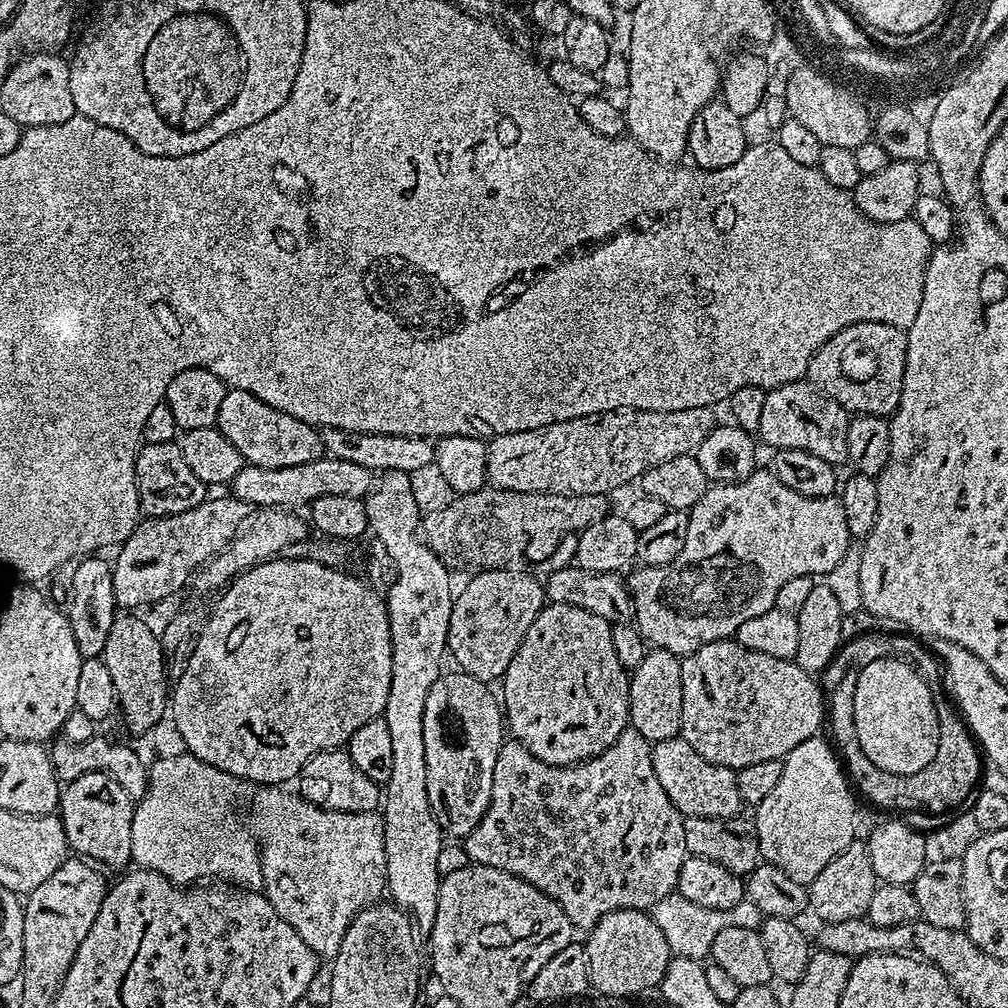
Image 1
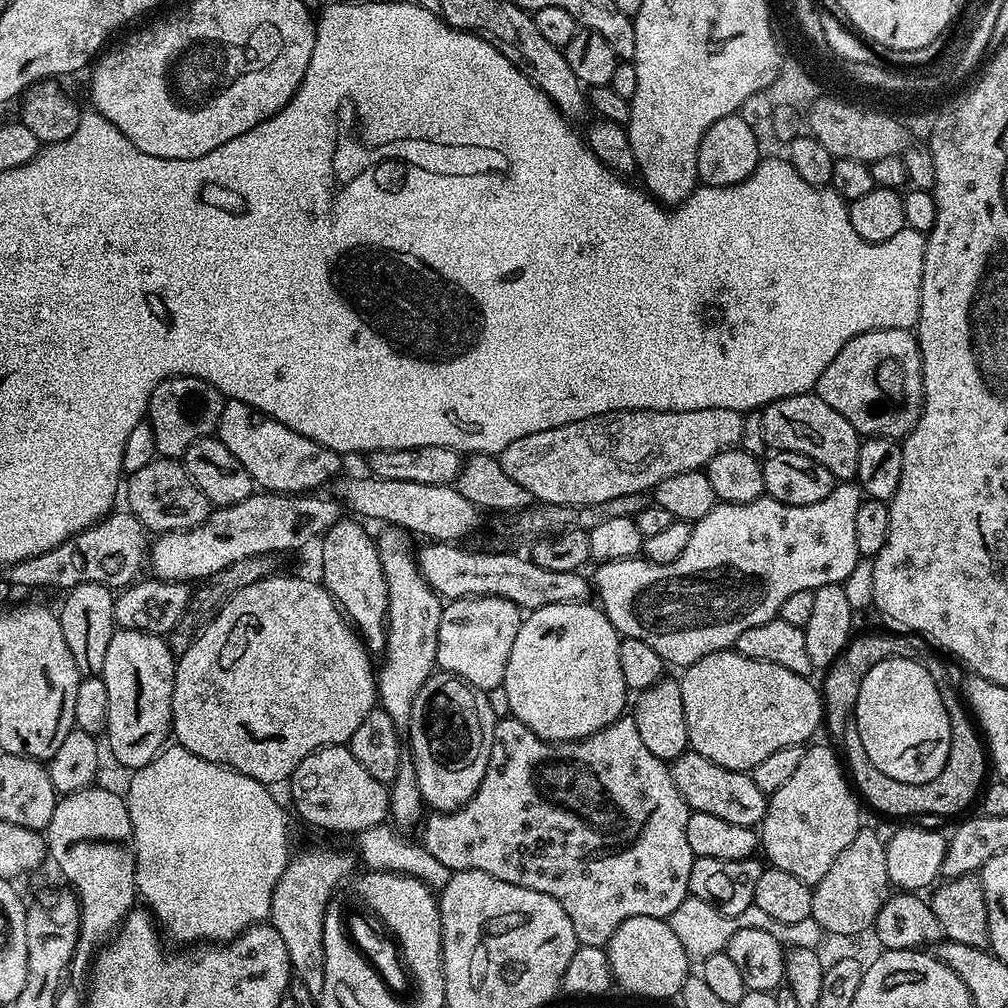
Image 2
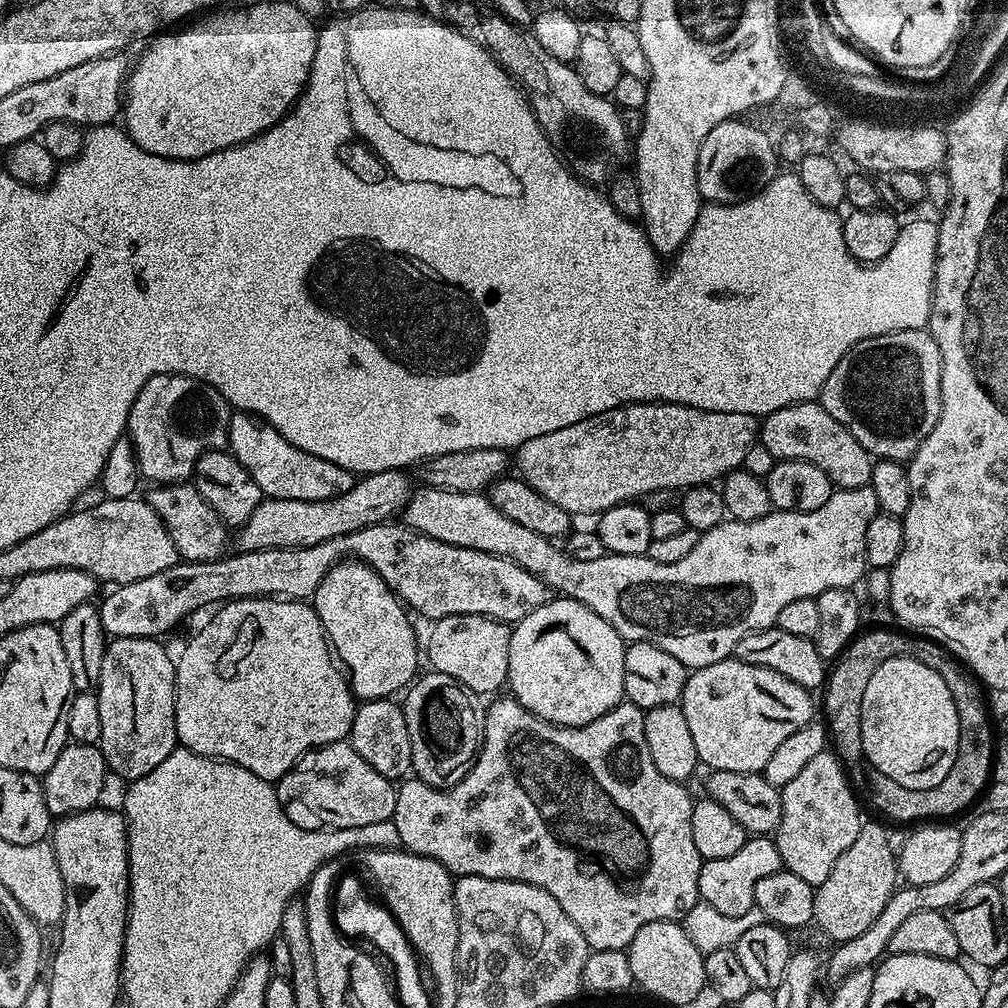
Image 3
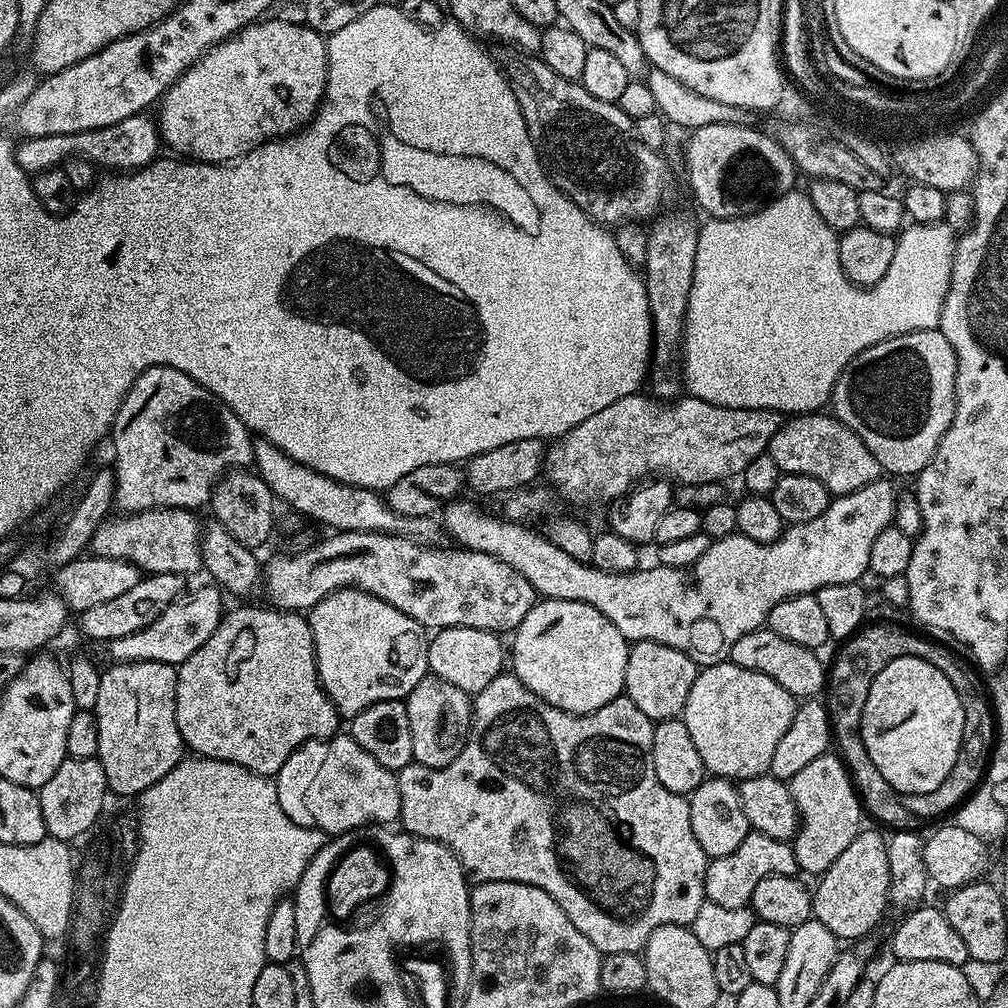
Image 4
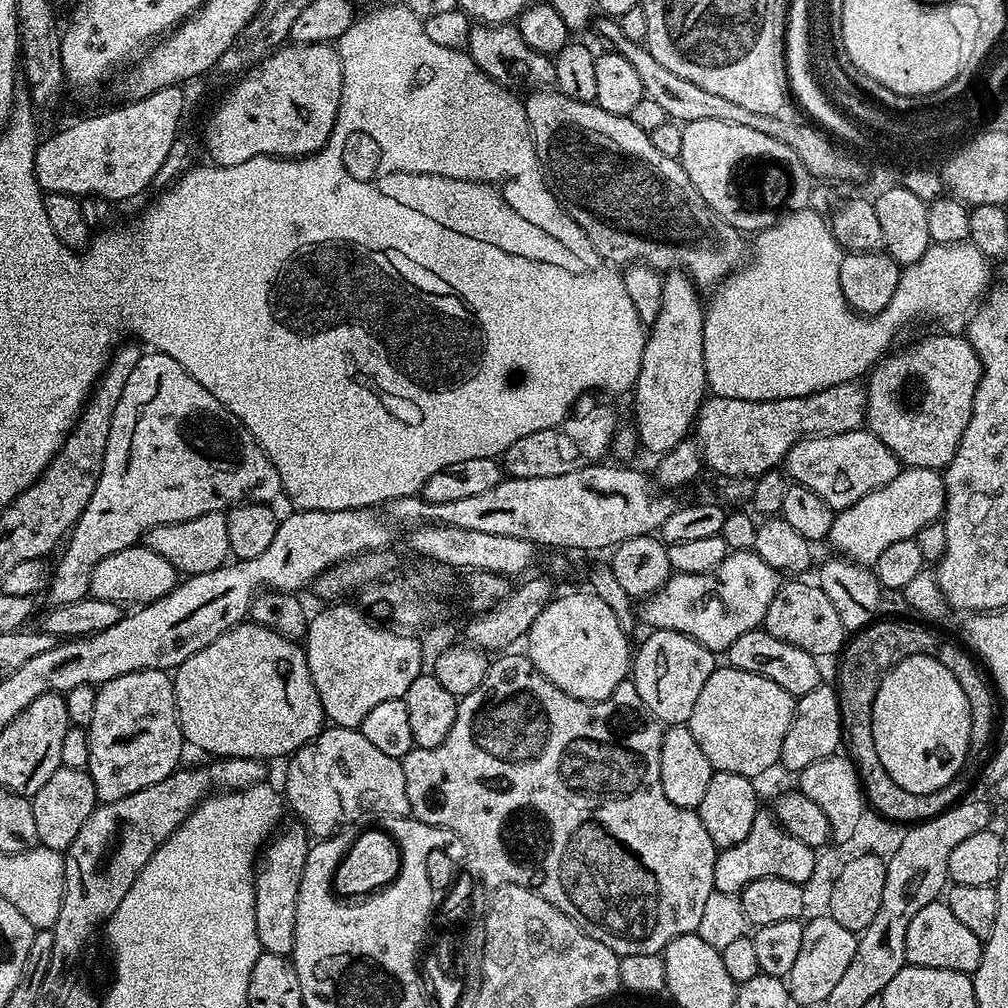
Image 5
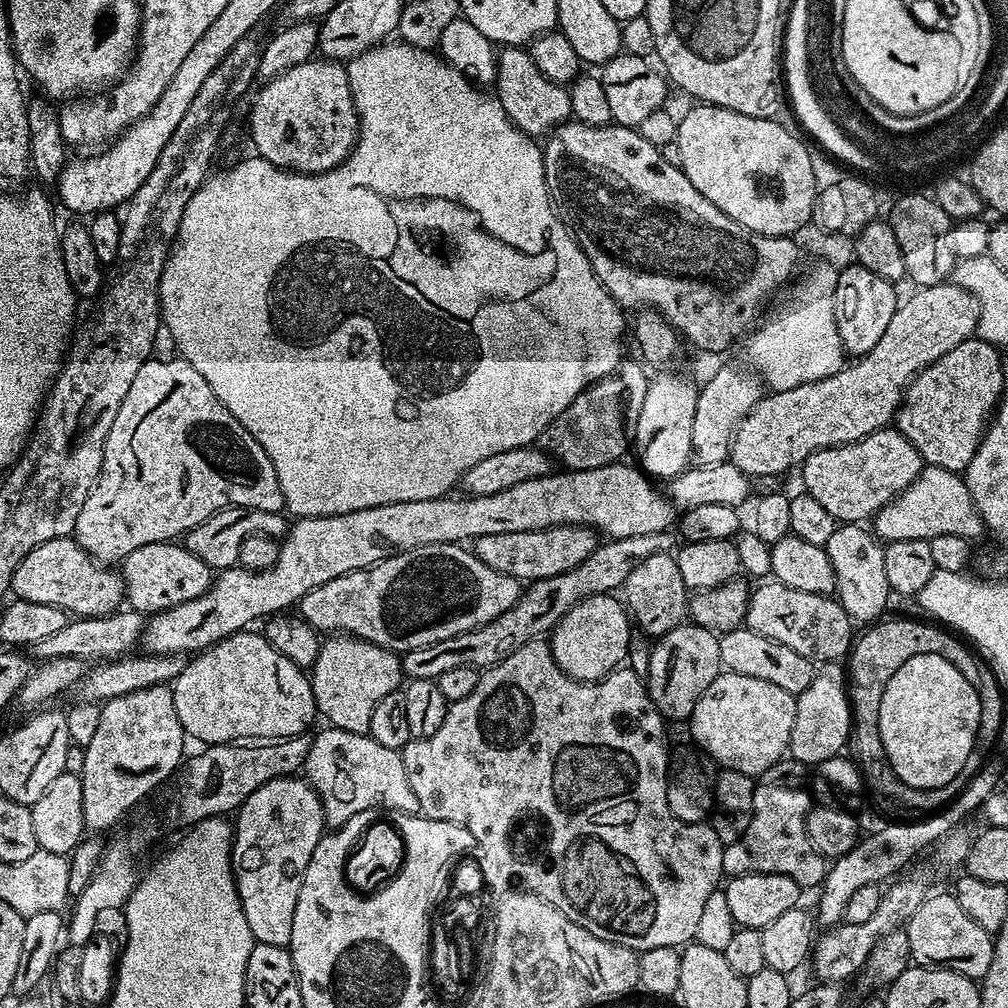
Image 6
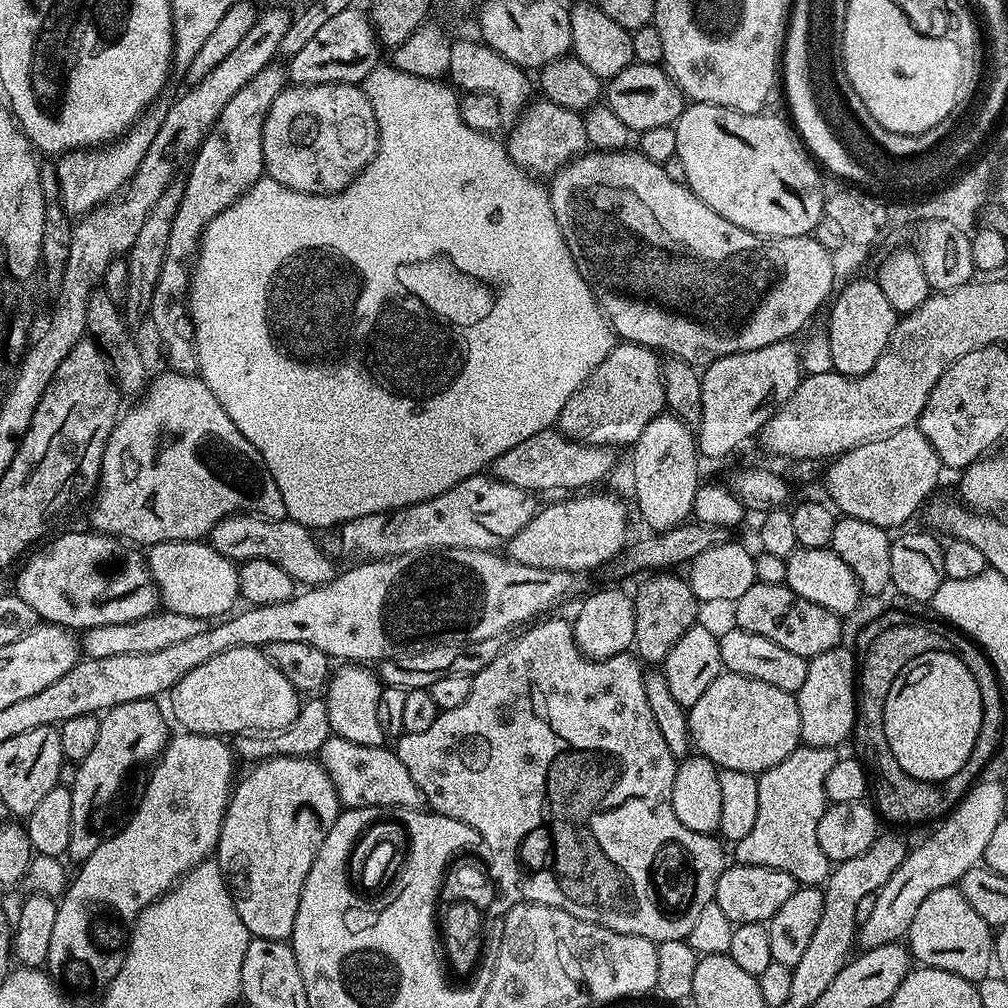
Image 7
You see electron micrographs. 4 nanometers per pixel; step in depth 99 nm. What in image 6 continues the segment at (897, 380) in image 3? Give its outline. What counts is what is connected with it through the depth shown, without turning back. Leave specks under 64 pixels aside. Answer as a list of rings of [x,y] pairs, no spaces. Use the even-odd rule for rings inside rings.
[[[969,338],[964,340],[954,350],[942,354],[938,362],[923,368],[904,392],[900,402],[900,409],[894,417],[894,427],[918,450],[925,465],[933,464],[942,466],[942,470],[963,473],[970,466],[970,458],[980,445],[980,438],[985,427],[993,415],[994,409],[1000,403],[1000,395],[1006,386],[1004,380],[1004,364],[1000,361],[1001,349],[996,345],[986,342],[982,338]]]

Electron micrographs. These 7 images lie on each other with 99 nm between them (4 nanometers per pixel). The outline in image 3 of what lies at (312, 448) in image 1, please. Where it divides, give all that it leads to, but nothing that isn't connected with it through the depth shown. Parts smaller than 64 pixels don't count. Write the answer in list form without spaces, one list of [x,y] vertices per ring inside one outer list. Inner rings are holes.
[[[233,411],[228,427],[227,451],[258,482],[261,493],[269,500],[293,500],[294,502],[322,502],[346,494],[356,484],[357,477],[326,458],[306,454],[298,450],[274,426],[270,426],[251,412]]]

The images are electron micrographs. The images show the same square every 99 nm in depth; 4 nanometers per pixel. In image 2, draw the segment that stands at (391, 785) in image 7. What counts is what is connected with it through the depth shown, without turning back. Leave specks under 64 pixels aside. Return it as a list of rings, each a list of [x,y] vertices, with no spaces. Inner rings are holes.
[[[332,744],[312,752],[293,770],[291,784],[292,804],[297,814],[316,828],[359,834],[389,819],[389,789],[362,767],[351,747]]]

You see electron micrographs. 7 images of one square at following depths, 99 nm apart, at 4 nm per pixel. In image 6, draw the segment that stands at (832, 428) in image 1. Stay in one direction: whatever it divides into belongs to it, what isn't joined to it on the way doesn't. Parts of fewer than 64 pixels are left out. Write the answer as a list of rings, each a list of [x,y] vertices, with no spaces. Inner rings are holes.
[[[889,426],[849,444],[819,448],[804,459],[798,473],[804,479],[803,491],[815,498],[829,514],[834,514],[837,522],[860,524],[871,521],[882,506],[902,494],[925,466],[910,441],[895,427]]]

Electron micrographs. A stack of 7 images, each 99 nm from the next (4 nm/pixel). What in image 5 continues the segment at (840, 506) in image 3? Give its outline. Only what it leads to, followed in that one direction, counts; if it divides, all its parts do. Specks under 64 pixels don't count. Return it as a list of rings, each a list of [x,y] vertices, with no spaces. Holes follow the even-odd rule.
[[[905,467],[894,482],[886,482],[878,490],[858,498],[854,506],[836,512],[827,538],[839,555],[856,564],[874,566],[882,550],[893,542],[915,538],[926,526],[937,523],[944,515],[944,478],[935,468]],[[732,550],[729,551],[726,559],[721,562],[721,564],[716,568],[714,574],[709,574],[707,576],[699,576],[698,574],[682,574],[681,572],[672,574],[665,584],[658,589],[651,596],[647,597],[643,601],[644,605],[644,616],[642,612],[642,620],[644,620],[649,625],[649,629],[655,630],[658,628],[665,628],[666,630],[678,630],[682,634],[686,634],[690,638],[697,640],[702,646],[706,646],[712,652],[717,654],[723,653],[728,649],[734,642],[734,638],[742,638],[742,634],[747,632],[755,632],[764,623],[764,615],[766,614],[766,606],[770,606],[770,601],[773,600],[774,594],[778,594],[780,585],[782,583],[781,573],[777,572],[776,569],[771,568],[766,562],[762,562],[762,558],[755,552],[755,550]]]

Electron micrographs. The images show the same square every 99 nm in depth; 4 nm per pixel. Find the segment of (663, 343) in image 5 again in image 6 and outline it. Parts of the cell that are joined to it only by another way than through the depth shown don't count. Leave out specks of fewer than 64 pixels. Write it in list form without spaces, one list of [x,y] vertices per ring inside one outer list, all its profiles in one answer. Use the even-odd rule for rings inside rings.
[[[664,370],[659,374],[653,375],[648,382],[646,399],[642,402],[642,414],[638,414],[638,426],[636,427],[636,439],[634,441],[634,456],[638,461],[639,467],[643,469],[649,477],[663,482],[679,476],[685,468],[689,467],[693,459],[692,433],[694,431],[694,410],[696,409],[696,393],[698,391],[697,381],[687,380],[684,376],[679,376],[672,370]]]

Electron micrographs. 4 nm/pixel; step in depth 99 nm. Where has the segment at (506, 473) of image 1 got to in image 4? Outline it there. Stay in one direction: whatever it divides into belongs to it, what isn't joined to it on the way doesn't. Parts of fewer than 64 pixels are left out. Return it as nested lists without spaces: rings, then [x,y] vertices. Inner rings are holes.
[[[637,394],[618,398],[618,402],[606,406],[606,410],[598,410],[594,418],[586,418],[586,422],[571,428],[547,449],[543,466],[546,480],[547,476],[549,480],[547,483],[576,504],[592,504],[595,500],[612,502],[623,498],[633,486],[655,476],[680,484],[724,482],[727,476],[739,477],[746,466],[754,462],[754,458],[767,453],[770,438],[774,438],[782,423],[779,412],[730,410],[690,395],[685,395],[683,399],[661,402],[651,395]]]

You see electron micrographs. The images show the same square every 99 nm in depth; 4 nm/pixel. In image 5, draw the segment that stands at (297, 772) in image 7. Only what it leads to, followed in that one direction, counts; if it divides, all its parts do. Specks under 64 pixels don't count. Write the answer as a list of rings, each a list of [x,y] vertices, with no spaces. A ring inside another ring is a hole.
[[[300,826],[295,827],[289,832],[281,831],[267,841],[256,865],[256,885],[254,886],[254,922],[261,949],[270,954],[287,957],[291,957],[294,946],[298,890],[310,847],[310,840],[305,829]]]

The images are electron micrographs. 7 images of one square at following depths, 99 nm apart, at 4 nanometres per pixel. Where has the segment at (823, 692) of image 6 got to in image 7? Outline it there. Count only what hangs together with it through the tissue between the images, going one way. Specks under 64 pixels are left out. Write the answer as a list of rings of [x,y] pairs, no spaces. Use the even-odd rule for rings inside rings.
[[[841,646],[808,660],[806,682],[795,693],[800,719],[800,739],[809,748],[835,748],[851,737],[857,714],[858,660]]]

